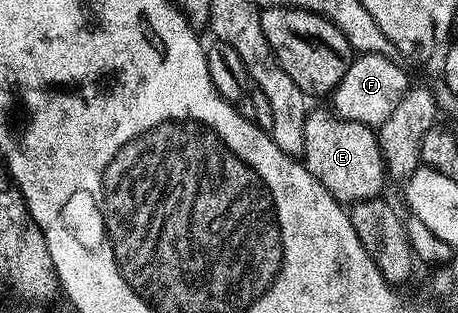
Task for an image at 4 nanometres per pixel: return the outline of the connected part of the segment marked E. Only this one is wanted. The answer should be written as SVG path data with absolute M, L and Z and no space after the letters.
M311 109L310 115L306 117L304 124L304 164L324 188L343 204L363 202L369 198L379 197L383 193L382 185L388 182L386 165L382 163L382 153L378 147L378 135L371 127L353 122L347 118L341 118L333 109L317 110Z

